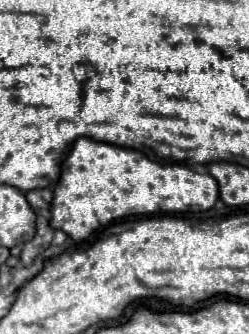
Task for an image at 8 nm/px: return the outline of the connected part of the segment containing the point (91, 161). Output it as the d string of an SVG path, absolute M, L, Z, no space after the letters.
M77 138L61 162L61 174L53 188L49 224L53 224L53 230L63 230L75 242L83 242L99 226L107 226L113 220L137 214L203 212L215 204L217 196L219 196L219 186L211 174L199 174L181 164L157 164L141 156L137 150L127 150L91 138Z

